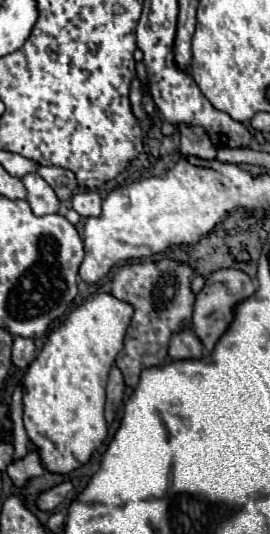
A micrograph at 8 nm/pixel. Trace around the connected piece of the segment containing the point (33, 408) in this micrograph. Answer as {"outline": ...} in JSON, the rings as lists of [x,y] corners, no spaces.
{"outline":[[[99,294],[79,308],[75,308],[63,322],[59,322],[47,336],[45,346],[39,350],[37,360],[25,370],[23,382],[23,422],[29,440],[35,444],[41,464],[53,474],[69,474],[87,464],[95,450],[107,438],[107,422],[103,416],[105,388],[109,370],[123,350],[125,332],[131,322],[133,308],[127,302],[119,302],[111,294]]]}

